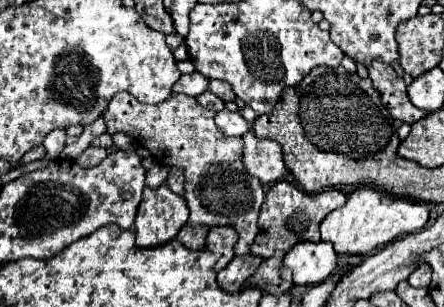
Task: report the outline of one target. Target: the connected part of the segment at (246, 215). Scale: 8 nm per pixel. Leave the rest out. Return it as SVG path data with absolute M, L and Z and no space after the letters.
M115 93L103 113L107 133L125 133L147 147L161 165L183 169L185 201L191 209L189 221L193 225L231 225L239 233L235 255L247 255L257 235L257 219L265 193L259 179L249 175L241 163L243 139L223 137L213 117L215 111L201 107L195 97L183 93L173 93L167 101L157 105L141 103L131 97L131 93Z

